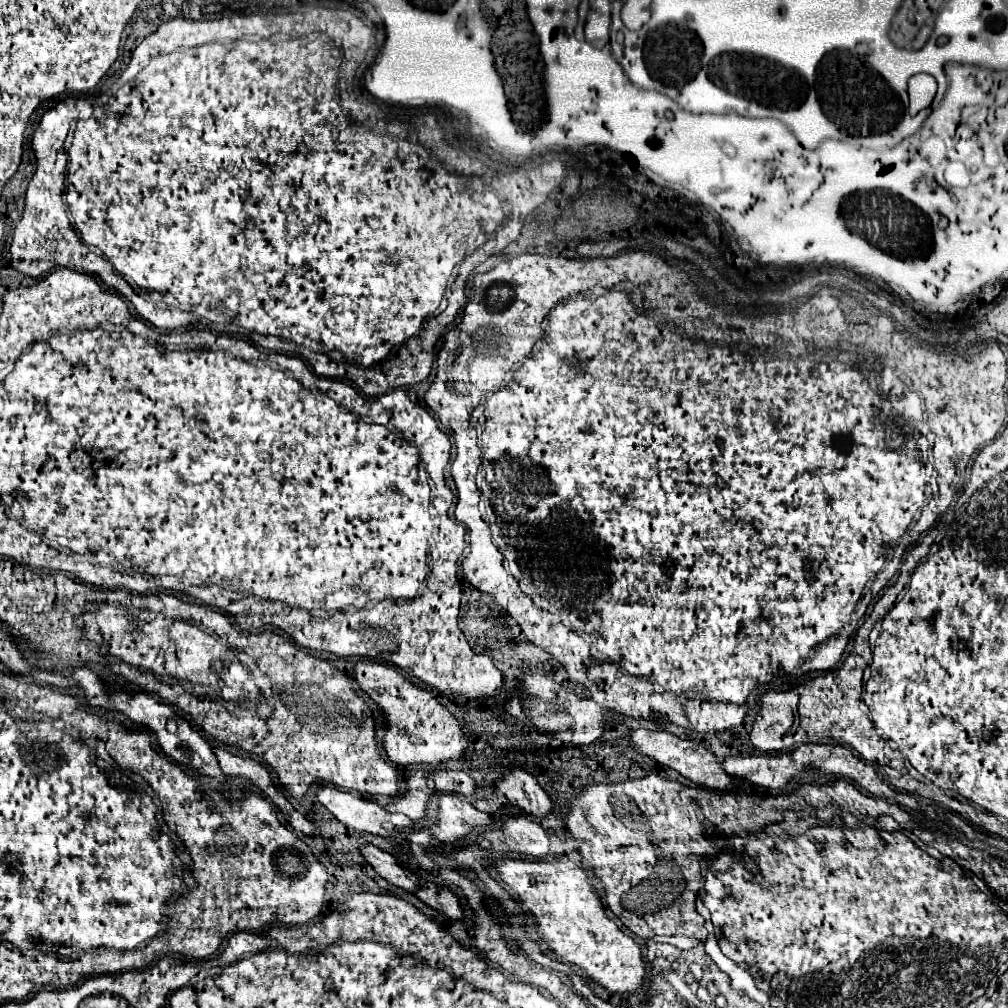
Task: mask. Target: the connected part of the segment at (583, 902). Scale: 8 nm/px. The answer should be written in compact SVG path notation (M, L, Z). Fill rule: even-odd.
M506 859L494 863L494 869L518 895L524 909L536 915L542 941L546 941L562 961L582 967L594 983L604 985L610 993L630 993L640 987L644 979L640 945L604 915L602 901L592 889L588 871L570 859L554 859L548 863Z

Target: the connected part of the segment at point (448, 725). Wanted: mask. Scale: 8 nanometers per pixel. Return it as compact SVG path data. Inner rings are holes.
M362 661L354 669L354 677L360 687L376 701L376 705L386 713L388 733L384 737L384 747L390 761L398 765L430 765L436 767L448 759L460 759L470 749L472 741L462 731L460 721L426 689L410 683L394 667Z

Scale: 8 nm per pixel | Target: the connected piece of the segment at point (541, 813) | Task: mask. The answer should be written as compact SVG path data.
M514 769L506 775L504 781L496 785L496 797L490 801L476 801L474 803L480 811L496 813L502 811L502 805L510 805L512 809L532 815L532 817L546 817L554 813L554 801L550 795L538 785L538 781L522 769Z

